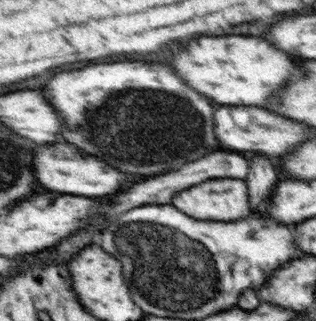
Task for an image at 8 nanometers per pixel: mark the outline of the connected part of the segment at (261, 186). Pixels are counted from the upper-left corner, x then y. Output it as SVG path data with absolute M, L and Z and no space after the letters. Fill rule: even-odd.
M256 153L252 157L252 171L248 171L248 175L246 175L246 183L248 183L248 195L250 195L248 201L254 209L260 207L264 201L268 201L268 197L264 197L264 195L272 193L272 189L276 185L276 173L274 173L272 165L268 163L266 155Z

